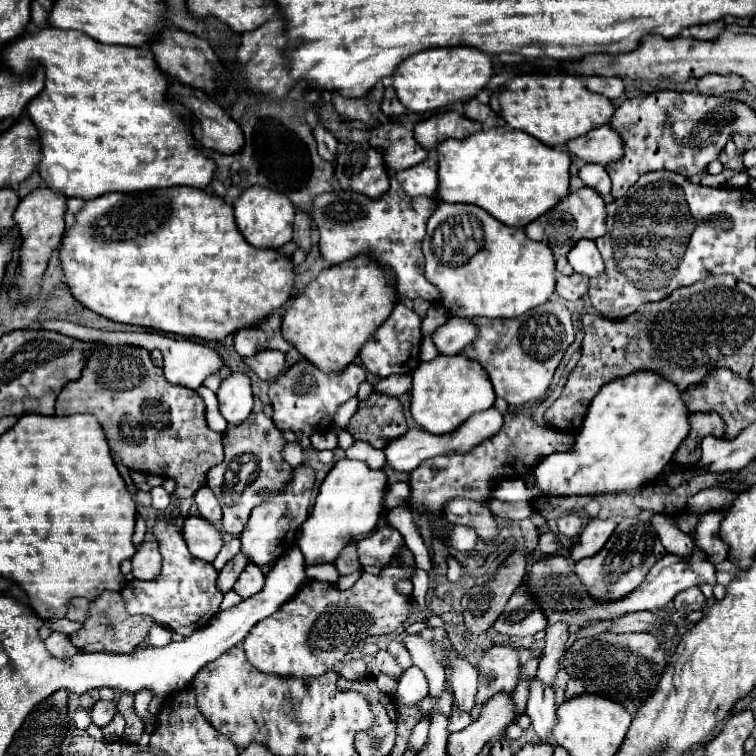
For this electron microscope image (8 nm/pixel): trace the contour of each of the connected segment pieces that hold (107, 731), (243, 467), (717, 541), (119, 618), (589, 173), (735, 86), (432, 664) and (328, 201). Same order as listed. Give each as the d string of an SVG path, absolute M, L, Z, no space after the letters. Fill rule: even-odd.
M118 712L116 718L102 728L102 734L106 740L118 740L122 738L122 732L124 732L124 718L120 718L120 712Z
M252 412L240 426L228 426L228 430L224 432L226 458L220 466L214 466L208 472L208 488L216 494L216 498L220 498L224 510L224 532L238 536L248 522L250 510L264 502L264 498L278 494L288 482L288 478L292 476L292 468L282 460L280 452L284 444L286 442L282 438L282 432L268 416L264 416L264 412Z
M706 512L700 516L698 528L696 528L696 546L708 552L708 560L712 564L718 564L726 560L730 546L720 538L720 522L724 520L724 514L718 512Z
M104 592L96 600L90 602L86 622L82 624L82 628L78 632L70 634L70 640L82 652L116 652L116 654L124 654L124 652L132 652L136 646L142 644L142 640L148 636L148 630L150 630L152 624L154 622L148 616L126 614L124 602L122 602L118 592Z
M584 164L578 172L578 176L582 178L584 186L594 188L598 194L608 194L610 192L610 178L608 172L604 170L604 166L600 164Z
M706 74L704 78L698 78L698 90L706 96L722 96L726 92L738 92L744 86L744 78L730 74L730 76L720 76L720 74Z
M410 634L402 642L404 642L406 650L410 652L412 664L418 666L426 674L426 678L430 682L430 698L438 698L442 694L446 678L444 678L444 670L442 670L438 658L436 658L434 644L422 640L418 634Z
M392 178L390 190L378 200L370 200L358 192L326 192L312 200L312 222L318 230L318 248L326 262L340 264L354 258L360 252L372 254L380 264L390 268L398 282L398 296L422 298L428 302L438 302L438 290L424 278L424 256L420 242L424 238L426 222L436 210L438 200L434 198L410 198L404 194L402 186Z

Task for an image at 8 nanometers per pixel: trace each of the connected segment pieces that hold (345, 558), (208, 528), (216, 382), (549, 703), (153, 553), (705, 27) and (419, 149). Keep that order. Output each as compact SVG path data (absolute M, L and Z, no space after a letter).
M354 542L348 544L340 552L340 556L334 560L334 566L336 566L336 570L338 570L340 576L348 576L348 574L352 574L352 572L358 570L360 564L358 564L358 558L356 558L356 544Z
M188 516L184 520L182 534L188 544L188 550L196 558L200 558L204 562L214 562L214 558L218 556L218 552L222 548L222 536L208 520L204 520L200 516Z
M224 366L220 372L214 372L214 374L210 374L210 376L204 380L204 386L216 392L216 390L218 390L218 386L222 384L222 380L226 378L226 374L230 374L230 368L228 368L228 366Z
M530 680L530 694L528 694L528 706L526 714L532 720L532 726L536 734L542 740L548 740L552 726L556 724L556 702L554 702L554 690L540 680Z
M142 542L132 556L132 574L138 580L156 578L160 572L160 552L156 542Z
M718 20L718 22L712 22L712 24L702 24L702 26L692 26L688 30L698 40L712 40L724 30L724 20Z
M384 122L372 128L370 144L382 148L384 160L392 172L416 166L428 158L428 150L414 140L412 130L398 122Z

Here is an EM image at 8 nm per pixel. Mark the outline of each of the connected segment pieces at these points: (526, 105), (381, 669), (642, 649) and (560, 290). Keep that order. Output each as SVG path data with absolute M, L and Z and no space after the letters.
M563 71L516 76L490 96L490 106L514 130L522 130L546 146L564 146L568 140L582 136L596 126L608 124L616 112L608 98L592 94L580 78Z
M380 650L372 660L368 660L366 668L372 676L378 676L378 674L388 674L390 678L400 676L400 666L394 662L394 658L386 650Z
M602 632L592 638L576 640L574 646L562 656L562 668L570 678L582 680L586 692L604 696L622 704L632 716L638 706L646 702L658 686L660 674L666 668L666 652L658 638L652 634L608 634Z
M584 274L560 276L556 282L556 294L564 300L578 300L588 292L588 278Z

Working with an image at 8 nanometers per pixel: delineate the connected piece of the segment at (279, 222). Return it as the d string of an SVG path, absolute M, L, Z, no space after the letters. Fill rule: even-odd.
M250 186L246 188L236 200L234 200L234 216L238 230L244 234L246 242L252 244L254 248L280 248L286 242L292 240L292 222L294 222L294 206L284 198L284 194L260 188L260 186Z

